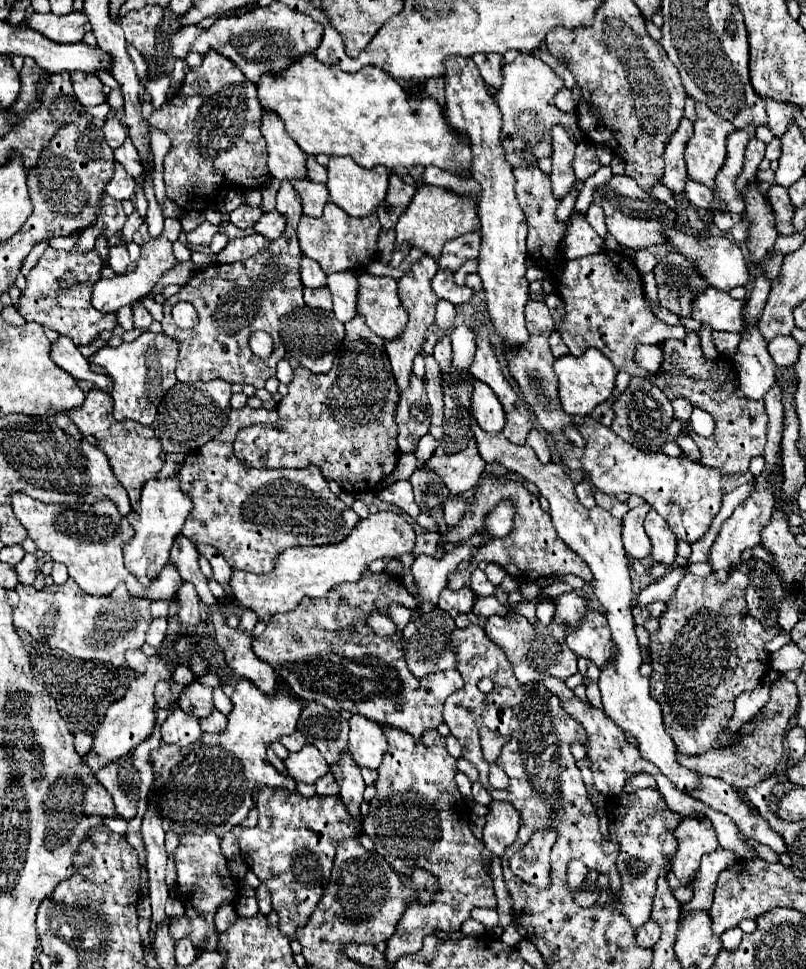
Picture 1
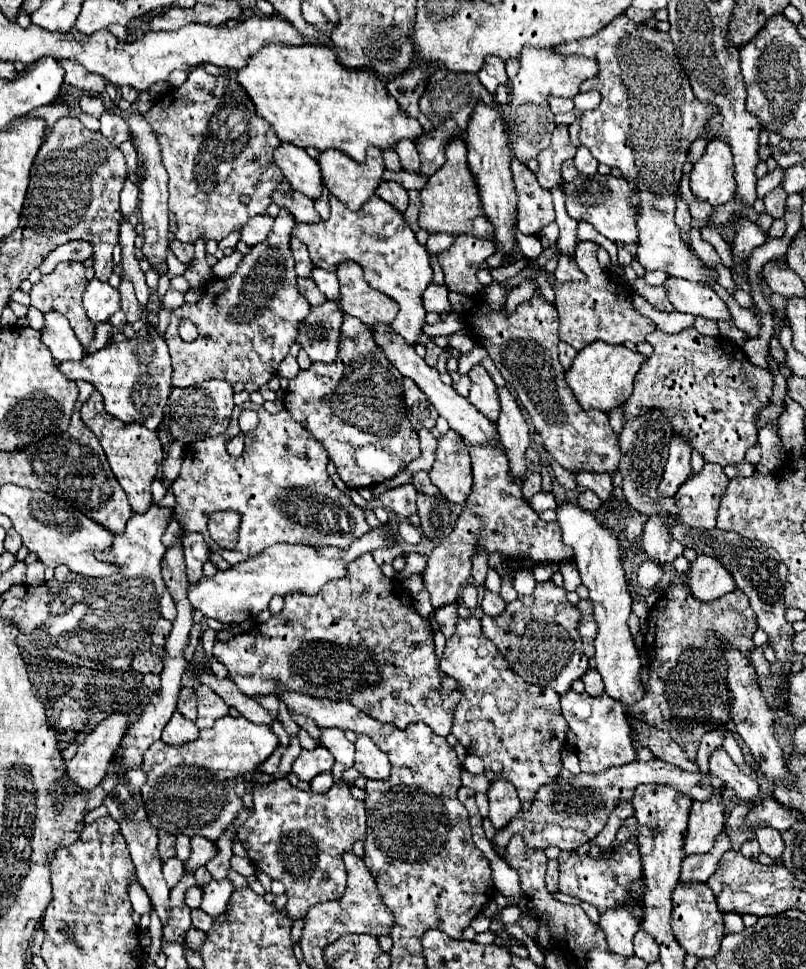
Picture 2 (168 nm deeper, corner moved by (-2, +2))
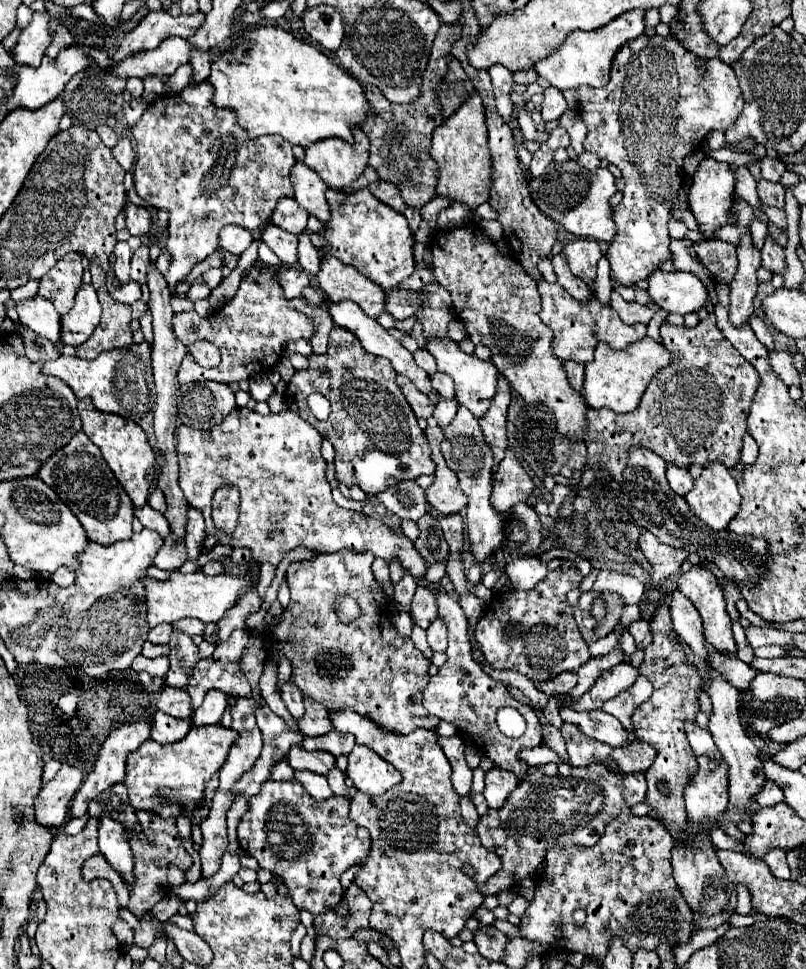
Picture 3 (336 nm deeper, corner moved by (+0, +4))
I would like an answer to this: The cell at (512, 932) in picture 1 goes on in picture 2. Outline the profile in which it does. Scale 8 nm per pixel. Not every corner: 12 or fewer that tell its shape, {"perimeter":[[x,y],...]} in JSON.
{"perimeter":[[507,906],[501,912],[505,924],[517,924],[523,918],[519,906]]}

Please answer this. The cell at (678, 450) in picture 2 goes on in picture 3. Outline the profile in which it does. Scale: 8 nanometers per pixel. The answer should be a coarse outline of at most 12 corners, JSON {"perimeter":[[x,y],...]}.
{"perimeter":[[667,466],[671,490],[685,496],[693,488],[687,468]]}

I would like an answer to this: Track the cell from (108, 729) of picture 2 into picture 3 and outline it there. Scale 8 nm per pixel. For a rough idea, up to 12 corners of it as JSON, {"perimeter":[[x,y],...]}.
{"perimeter":[[61,766],[35,798],[35,820],[57,828],[81,788],[83,774]]}

